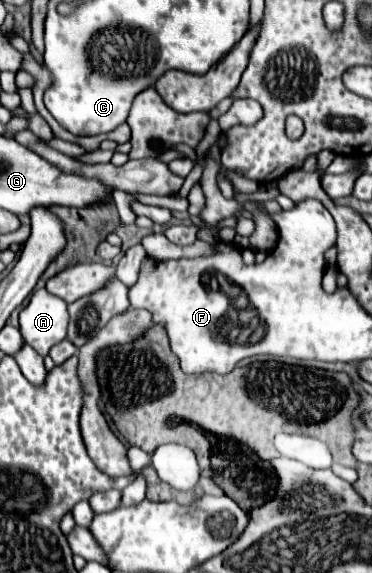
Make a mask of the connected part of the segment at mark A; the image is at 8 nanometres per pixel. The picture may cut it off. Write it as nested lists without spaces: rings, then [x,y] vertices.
[[[46,288],[36,290],[32,294],[28,306],[20,312],[20,332],[22,332],[24,340],[26,340],[26,344],[30,344],[40,356],[48,356],[50,348],[66,338],[68,322],[70,322],[68,304],[64,300],[60,300],[58,296],[50,294]]]

